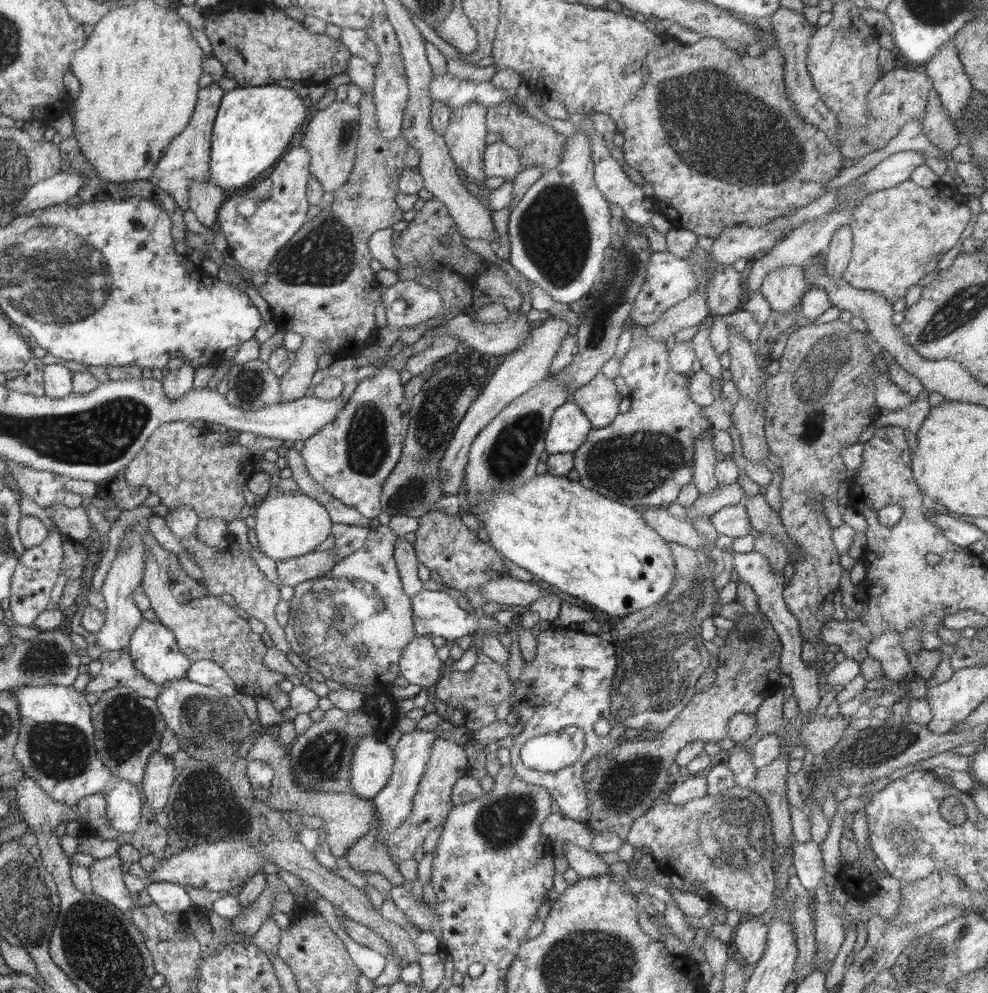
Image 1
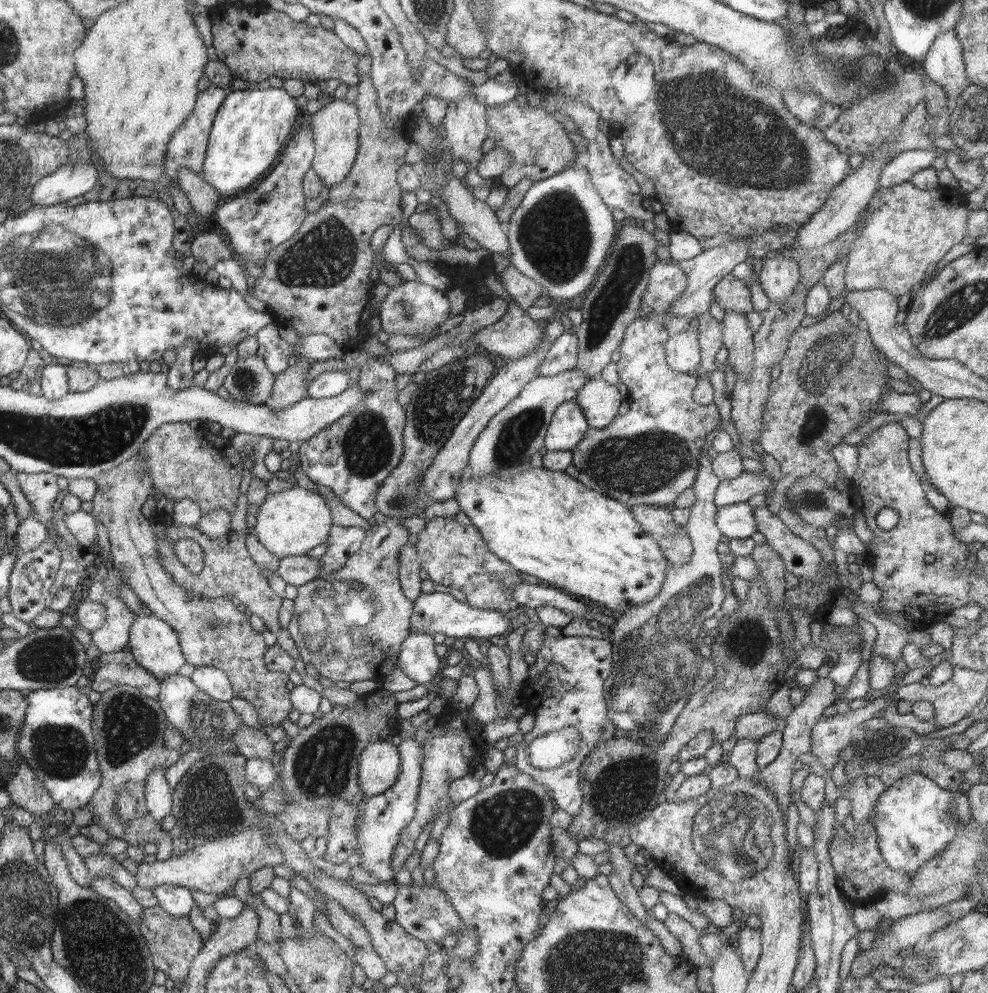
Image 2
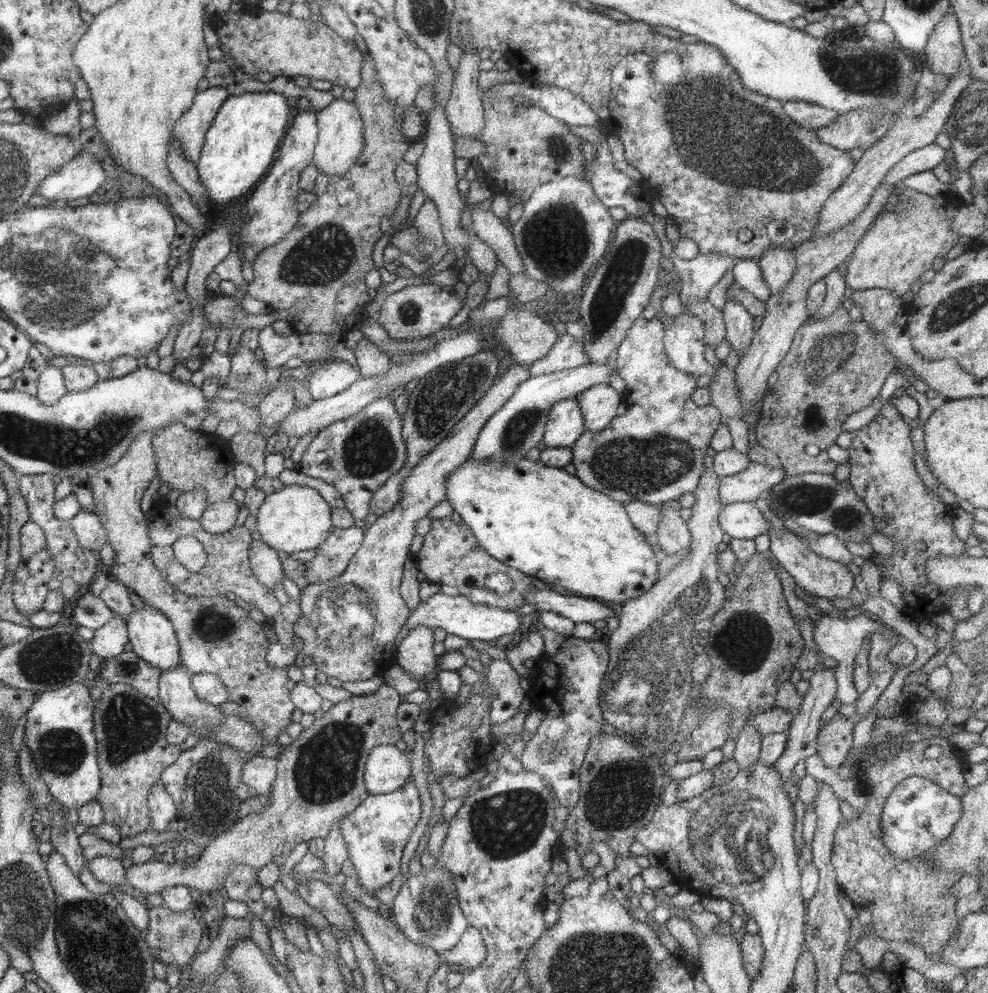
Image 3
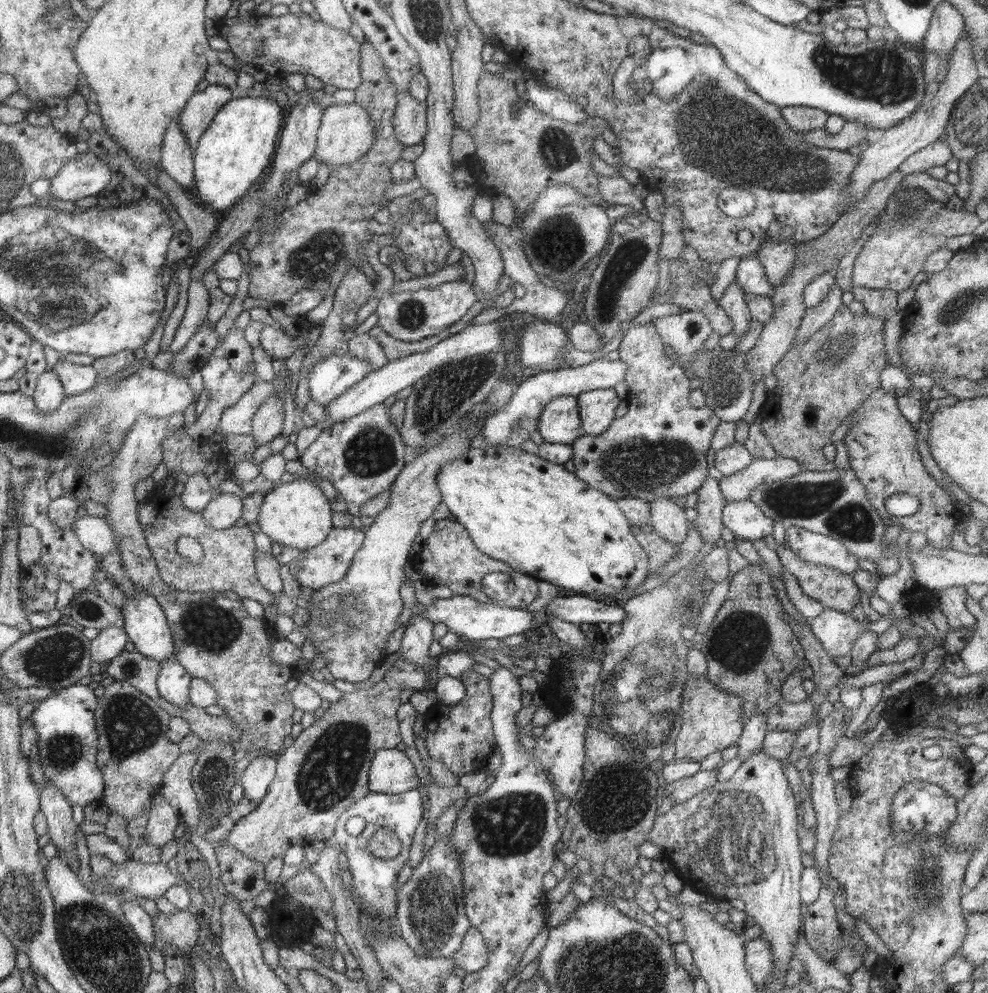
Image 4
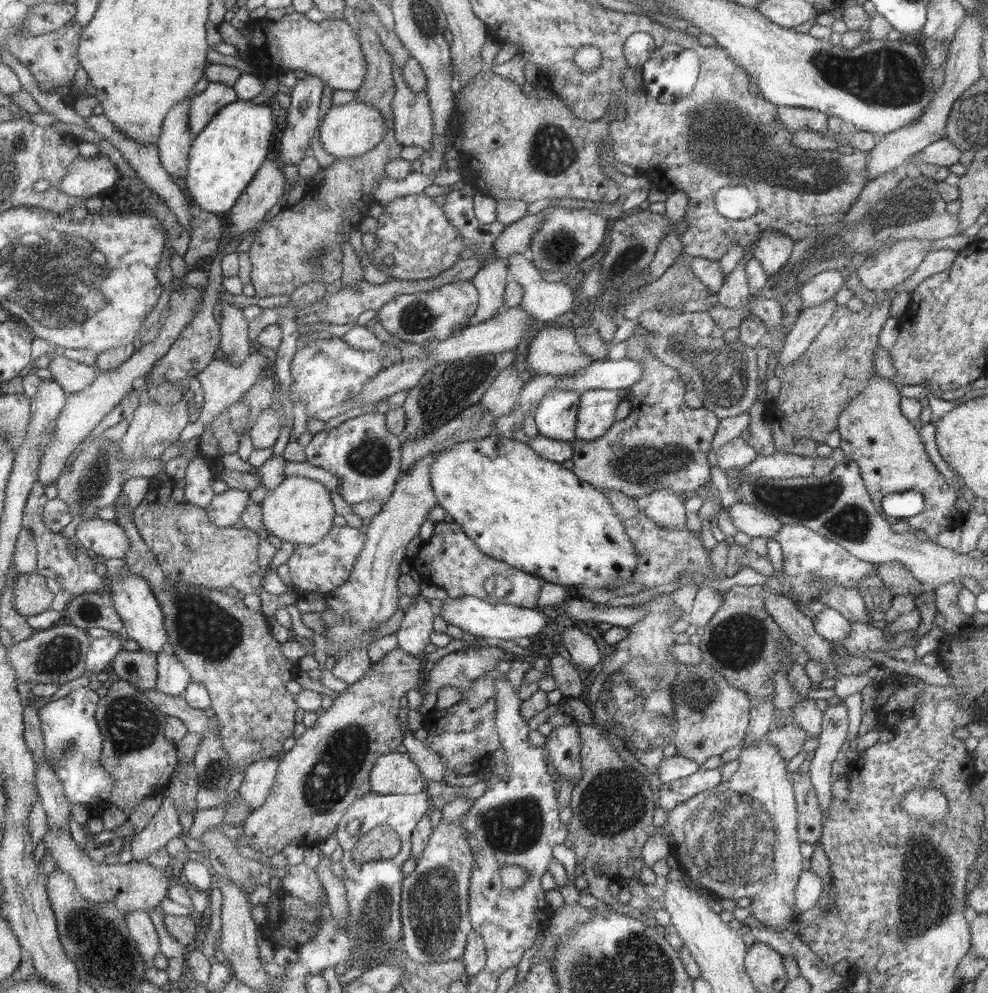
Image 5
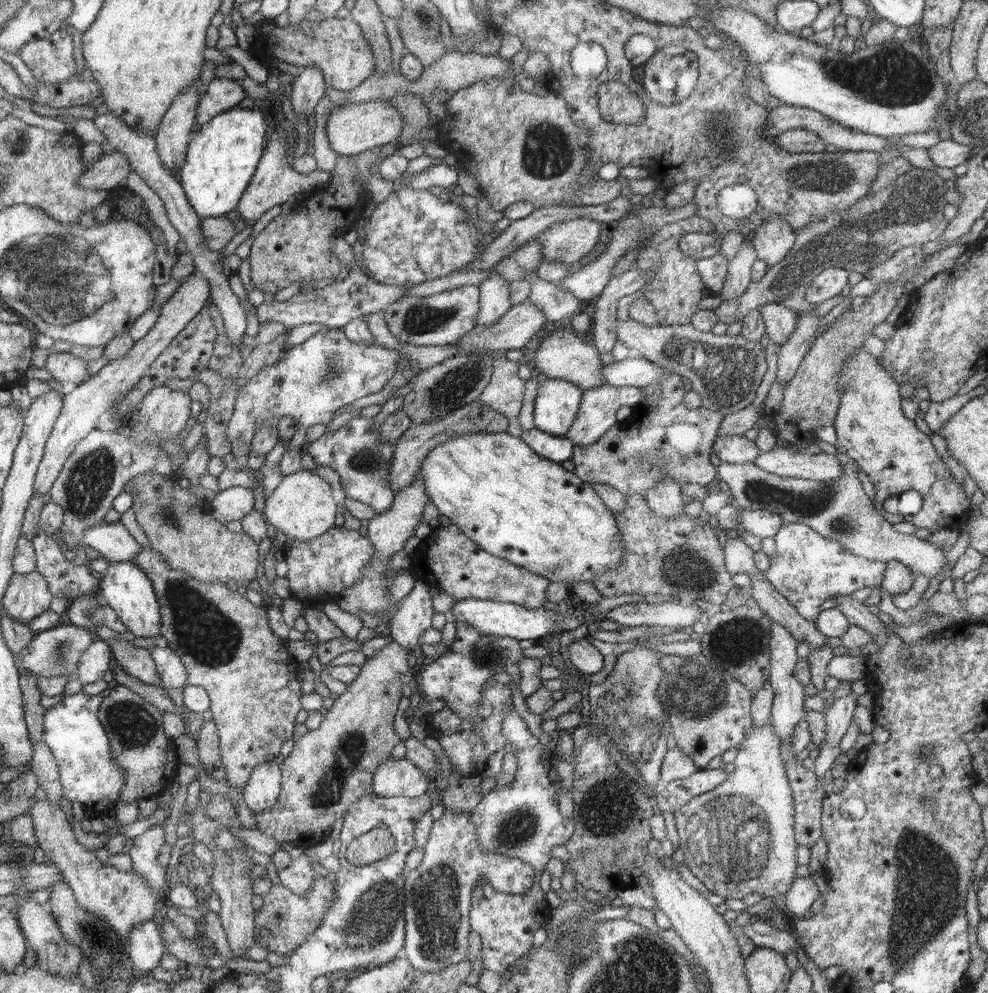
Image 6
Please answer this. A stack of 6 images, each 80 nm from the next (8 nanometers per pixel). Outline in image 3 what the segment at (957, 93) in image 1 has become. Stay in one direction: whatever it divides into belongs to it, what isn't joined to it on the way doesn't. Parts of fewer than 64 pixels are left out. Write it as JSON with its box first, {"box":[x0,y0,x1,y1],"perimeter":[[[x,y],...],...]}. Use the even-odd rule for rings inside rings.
{"box":[923,11,963,78],"perimeter":[[[953,11],[947,12],[934,27],[927,45],[923,50],[926,54],[927,66],[936,74],[953,78],[961,72],[963,44],[960,27]]]}

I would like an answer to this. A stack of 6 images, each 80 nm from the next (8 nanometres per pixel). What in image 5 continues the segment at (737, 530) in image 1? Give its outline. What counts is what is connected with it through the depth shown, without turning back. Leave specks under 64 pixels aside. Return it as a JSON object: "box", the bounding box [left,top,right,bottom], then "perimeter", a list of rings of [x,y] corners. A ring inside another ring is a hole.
{"box":[727,500,783,538],"perimeter":[[[740,500],[727,508],[727,516],[740,532],[751,538],[774,538],[783,525],[774,516]]]}

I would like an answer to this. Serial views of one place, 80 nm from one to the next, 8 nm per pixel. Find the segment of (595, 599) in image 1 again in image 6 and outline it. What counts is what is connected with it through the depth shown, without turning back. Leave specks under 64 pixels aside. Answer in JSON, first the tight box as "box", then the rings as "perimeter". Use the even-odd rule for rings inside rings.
{"box":[418,432,625,584],"perimeter":[[[469,432],[468,434],[453,436],[446,442],[441,442],[429,450],[428,456],[425,456],[421,468],[418,470],[418,475],[422,475],[425,480],[425,489],[431,496],[432,504],[440,510],[442,515],[450,518],[452,524],[455,524],[482,550],[552,582],[566,582],[568,584],[593,582],[597,576],[606,574],[609,570],[616,568],[624,556],[625,546],[621,541],[621,534],[614,513],[606,506],[594,486],[586,482],[585,479],[581,479],[579,475],[574,474],[574,471],[566,470],[561,463],[552,462],[550,459],[539,455],[518,436],[507,432]]]}

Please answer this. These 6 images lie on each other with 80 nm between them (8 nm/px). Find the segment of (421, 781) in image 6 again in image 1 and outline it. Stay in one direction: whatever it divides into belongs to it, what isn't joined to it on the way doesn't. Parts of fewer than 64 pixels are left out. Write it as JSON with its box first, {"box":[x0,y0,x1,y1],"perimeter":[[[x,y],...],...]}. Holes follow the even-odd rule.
{"box":[352,738,396,799],"perimeter":[[[362,738],[352,757],[353,793],[365,799],[373,799],[389,782],[393,774],[396,754],[382,739]]]}

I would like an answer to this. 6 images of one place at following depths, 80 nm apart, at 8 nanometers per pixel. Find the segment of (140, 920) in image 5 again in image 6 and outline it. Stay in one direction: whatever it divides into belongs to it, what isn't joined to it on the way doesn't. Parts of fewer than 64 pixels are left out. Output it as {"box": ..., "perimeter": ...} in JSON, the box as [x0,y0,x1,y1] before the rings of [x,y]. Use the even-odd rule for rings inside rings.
{"box":[127,920,166,976],"perimeter":[[[145,920],[130,929],[127,936],[128,953],[139,976],[160,966],[161,956],[166,951],[162,940],[161,930],[155,920]]]}

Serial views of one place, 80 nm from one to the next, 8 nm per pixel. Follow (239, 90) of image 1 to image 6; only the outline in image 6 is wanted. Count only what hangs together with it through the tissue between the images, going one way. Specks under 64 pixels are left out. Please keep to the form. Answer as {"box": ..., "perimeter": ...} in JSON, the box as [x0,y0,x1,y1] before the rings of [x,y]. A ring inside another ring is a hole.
{"box":[180,104,268,217],"perimeter":[[[238,104],[231,110],[218,114],[208,124],[202,125],[200,130],[193,135],[193,140],[188,144],[184,167],[180,169],[180,185],[190,206],[200,217],[222,217],[237,208],[242,194],[245,194],[249,187],[250,178],[253,178],[264,156],[266,134],[268,134],[266,130],[268,130],[268,124],[266,124],[264,112],[249,107],[240,107]]]}

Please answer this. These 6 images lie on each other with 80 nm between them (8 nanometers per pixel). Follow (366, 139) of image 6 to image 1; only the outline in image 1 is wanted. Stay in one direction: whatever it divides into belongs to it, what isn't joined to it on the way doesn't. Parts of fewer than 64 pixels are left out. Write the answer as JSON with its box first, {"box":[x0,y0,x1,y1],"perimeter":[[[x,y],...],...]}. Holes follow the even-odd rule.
{"box":[299,100,360,193],"perimeter":[[[336,100],[325,110],[315,112],[313,118],[310,118],[310,122],[307,123],[299,145],[309,148],[310,155],[313,156],[313,162],[310,162],[313,178],[320,182],[324,193],[334,193],[345,186],[352,177],[354,160],[357,160],[358,124],[360,124],[358,105]]]}

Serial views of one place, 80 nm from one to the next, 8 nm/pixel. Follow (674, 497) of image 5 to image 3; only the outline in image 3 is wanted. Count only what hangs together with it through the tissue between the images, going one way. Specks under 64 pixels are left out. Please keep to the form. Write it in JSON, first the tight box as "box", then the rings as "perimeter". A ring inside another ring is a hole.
{"box":[654,501,691,555],"perimeter":[[[679,501],[660,505],[661,519],[654,535],[663,555],[681,554],[691,546],[691,532],[686,520],[680,517]]]}

